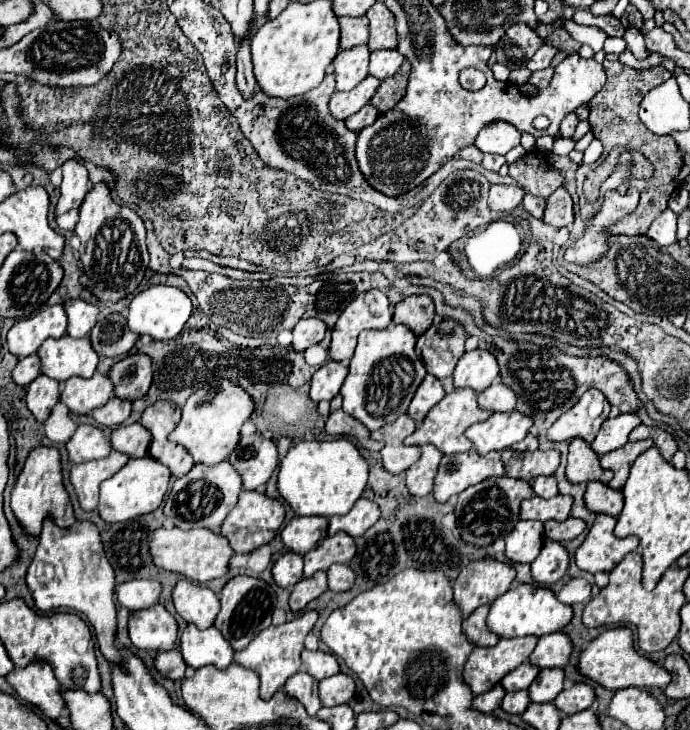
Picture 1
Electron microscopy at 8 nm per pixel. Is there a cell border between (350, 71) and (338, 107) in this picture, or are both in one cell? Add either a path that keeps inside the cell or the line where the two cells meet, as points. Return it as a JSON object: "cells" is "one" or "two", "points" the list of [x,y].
{"cells":"two","points":[[335,91],[352,90],[369,75]]}

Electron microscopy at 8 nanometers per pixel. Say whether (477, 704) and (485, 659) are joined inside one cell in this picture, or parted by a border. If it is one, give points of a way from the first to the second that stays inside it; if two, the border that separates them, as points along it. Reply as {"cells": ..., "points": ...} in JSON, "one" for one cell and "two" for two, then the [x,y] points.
{"cells":"two","points":[[473,697],[482,695],[484,694],[484,692],[488,692],[488,690],[492,690],[494,686],[497,686],[500,683]]}

